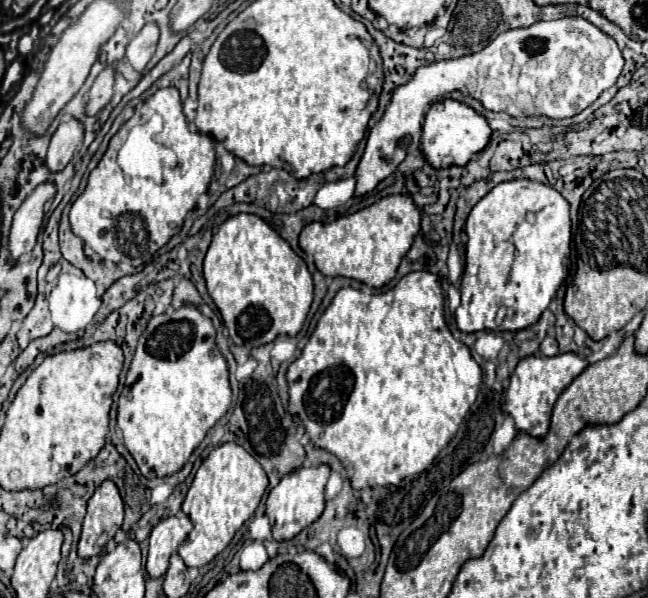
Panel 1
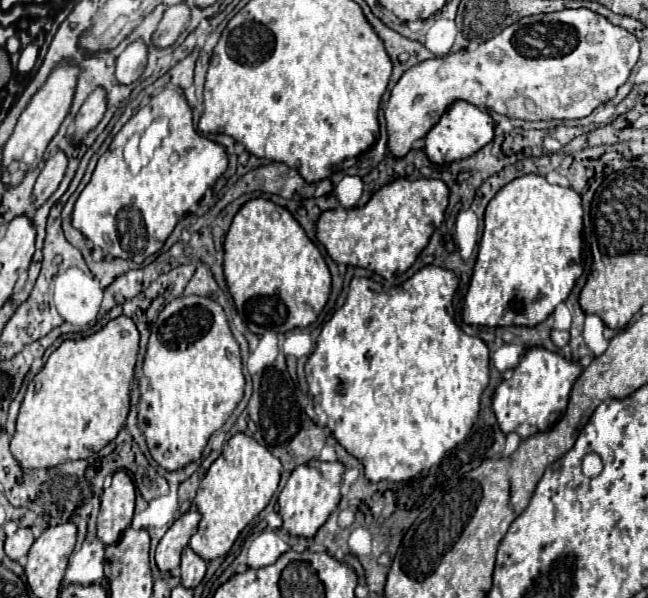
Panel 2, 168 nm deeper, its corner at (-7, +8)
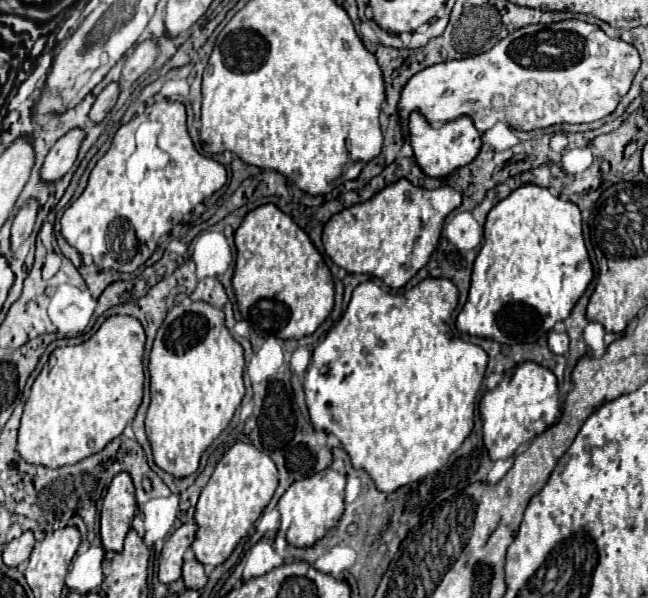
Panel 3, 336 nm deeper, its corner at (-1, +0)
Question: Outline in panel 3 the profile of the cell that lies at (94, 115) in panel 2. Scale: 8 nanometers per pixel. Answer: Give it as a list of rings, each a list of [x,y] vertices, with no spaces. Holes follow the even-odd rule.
[[[73,128],[65,136],[61,136],[45,158],[45,164],[41,168],[41,178],[45,178],[47,182],[55,182],[57,178],[65,176],[71,170],[73,162],[77,160],[83,138],[85,138],[83,128]]]

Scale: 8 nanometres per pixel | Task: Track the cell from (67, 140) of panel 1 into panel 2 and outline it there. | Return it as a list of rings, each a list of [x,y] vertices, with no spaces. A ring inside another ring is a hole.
[[[57,152],[47,160],[47,164],[41,170],[41,174],[39,174],[37,182],[35,182],[35,188],[33,188],[33,204],[35,204],[35,208],[43,206],[43,202],[57,190],[57,186],[63,180],[65,168],[67,168],[67,156],[63,152]]]

